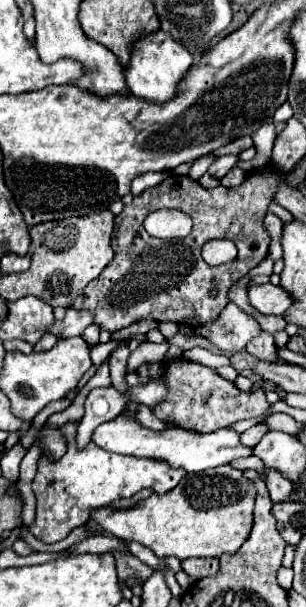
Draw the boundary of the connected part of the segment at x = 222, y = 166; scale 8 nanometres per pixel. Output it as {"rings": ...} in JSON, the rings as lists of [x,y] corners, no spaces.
{"rings":[[[220,156],[220,158],[216,158],[216,162],[208,168],[208,174],[220,180],[228,170],[234,168],[236,162],[238,162],[238,156]]]}

